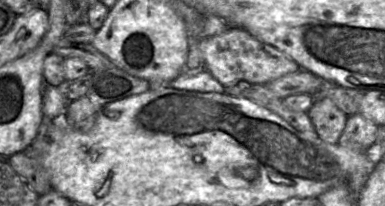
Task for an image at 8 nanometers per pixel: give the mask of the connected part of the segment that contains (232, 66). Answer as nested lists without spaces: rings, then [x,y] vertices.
[[[229,26],[228,30],[220,35],[201,38],[199,46],[204,55],[206,70],[224,87],[235,85],[240,81],[267,84],[300,69],[297,62],[287,54],[236,26]]]

